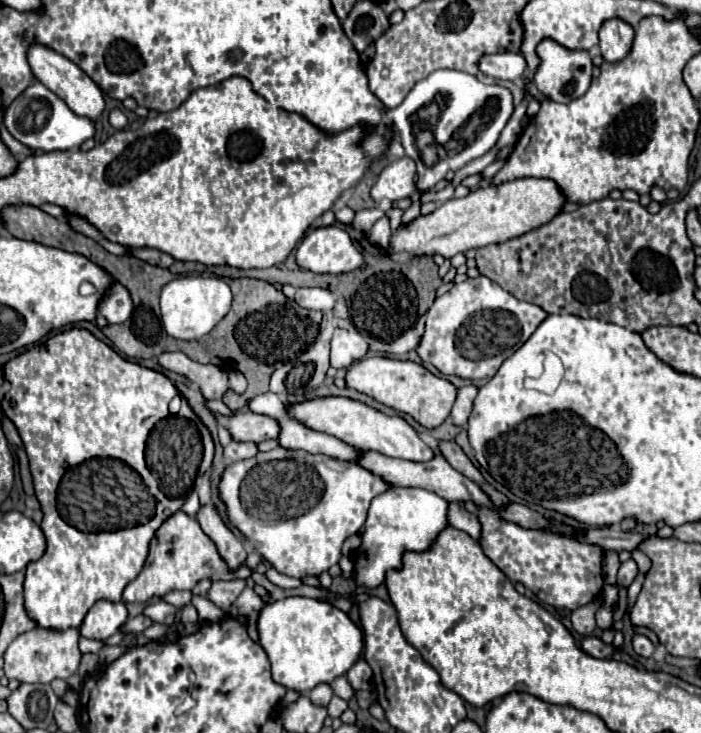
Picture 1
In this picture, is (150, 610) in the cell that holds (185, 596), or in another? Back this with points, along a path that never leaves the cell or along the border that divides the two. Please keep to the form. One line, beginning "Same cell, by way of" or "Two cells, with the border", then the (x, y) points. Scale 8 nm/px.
Two cells, with the border (160, 599), (169, 603), (169, 605), (174, 605), (176, 608), (180, 610)

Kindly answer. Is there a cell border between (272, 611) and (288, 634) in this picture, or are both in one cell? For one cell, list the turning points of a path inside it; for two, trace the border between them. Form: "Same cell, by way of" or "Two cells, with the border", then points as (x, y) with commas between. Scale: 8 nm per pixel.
Same cell, by way of (281, 623)

